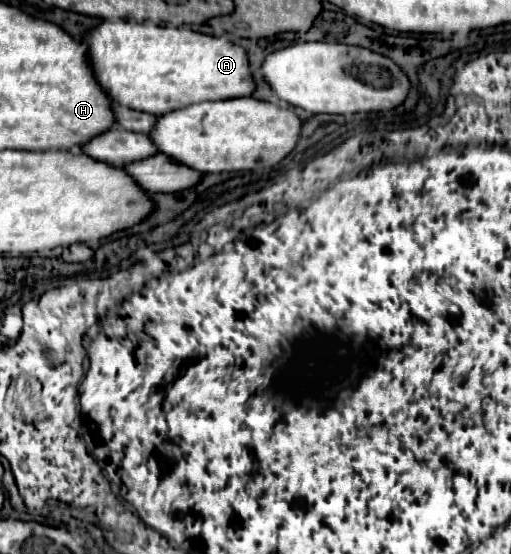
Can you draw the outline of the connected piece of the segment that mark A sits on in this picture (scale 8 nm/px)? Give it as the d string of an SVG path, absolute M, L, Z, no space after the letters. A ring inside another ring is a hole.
M123 20L103 22L87 34L85 46L95 74L111 100L155 116L195 102L251 96L257 88L249 70L249 54L241 46L189 28Z

